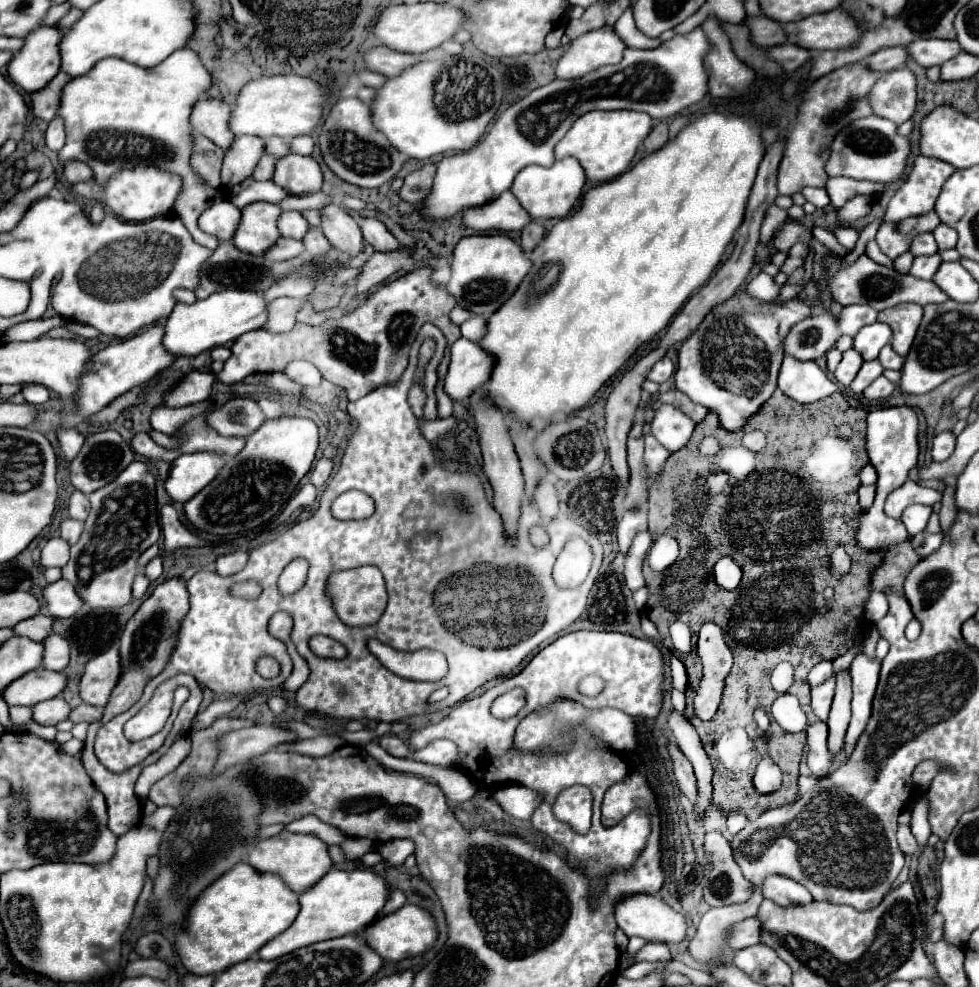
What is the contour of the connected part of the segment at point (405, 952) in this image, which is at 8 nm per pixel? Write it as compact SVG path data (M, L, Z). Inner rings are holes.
M406 903L396 913L378 917L370 927L366 927L366 931L360 931L356 935L360 935L364 939L364 943L370 949L374 949L384 961L402 961L402 959L416 957L416 955L422 955L424 951L428 951L436 943L438 929L436 929L434 917L428 911L424 911L418 905Z

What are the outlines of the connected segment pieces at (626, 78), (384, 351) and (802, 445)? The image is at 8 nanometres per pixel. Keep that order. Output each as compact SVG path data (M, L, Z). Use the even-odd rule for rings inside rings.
M700 29L690 31L688 35L678 35L670 41L664 41L656 49L626 49L624 59L618 65L606 65L600 67L598 71L592 71L590 75L584 75L582 79L554 79L552 83L538 87L530 91L526 97L518 99L512 103L500 117L492 123L490 131L482 137L478 145L474 145L470 151L446 155L438 163L438 171L434 177L434 189L424 201L424 213L432 219L444 219L452 217L456 213L462 213L466 207L476 207L482 203L488 203L496 199L502 191L510 189L516 173L524 169L526 165L542 165L550 167L554 163L554 147L556 143L566 135L566 131L574 125L576 117L602 109L602 111L614 111L614 109L634 109L634 111L644 111L656 121L670 119L684 107L690 107L698 103L706 93L708 93L708 77L702 67L702 59L708 51L706 37Z
M418 267L404 277L382 285L376 293L342 319L326 319L320 325L296 323L288 333L268 333L264 329L250 331L234 341L232 355L218 373L218 379L226 385L240 383L250 373L274 373L284 371L292 361L308 361L318 367L324 379L344 387L350 401L356 401L380 387L386 381L396 379L408 365L410 345L420 327L430 321L442 329L448 343L460 339L460 327L450 321L450 311L456 307L454 297L432 283L432 269Z
M778 389L758 409L758 413L754 413L746 421L746 425L738 431L726 431L724 427L720 427L718 415L714 415L714 411L710 411L704 417L704 421L696 425L696 429L690 437L690 443L686 447L682 447L682 451L676 451L668 457L656 487L652 487L650 495L648 495L648 505L650 505L648 521L650 521L652 537L654 539L658 535L674 537L680 545L680 555L674 561L674 565L670 565L664 571L644 569L646 587L650 591L644 613L658 627L658 633L660 633L664 645L670 643L668 627L674 621L688 623L688 627L694 631L694 635L698 633L698 629L704 621L714 621L716 625L720 625L726 631L724 633L726 643L728 643L730 651L734 653L734 667L726 677L726 685L724 685L718 713L710 721L700 721L694 715L694 709L692 709L694 691L698 689L698 683L702 679L702 667L686 667L688 691L690 691L690 693L686 693L686 717L690 719L690 723L698 731L702 745L704 745L704 751L708 753L708 757L712 761L714 805L718 805L726 813L742 809L750 821L768 809L780 807L780 805L796 799L796 779L799 777L799 770L781 770L784 773L782 787L770 795L758 795L758 791L752 785L754 767L760 761L760 753L754 749L754 741L760 735L760 729L756 727L756 721L754 721L754 709L764 707L764 705L772 705L772 701L778 697L778 693L770 685L772 669L780 661L794 663L796 673L794 673L794 685L790 687L790 693L800 699L800 707L808 715L807 724L810 725L814 721L818 721L818 717L812 715L812 709L810 709L810 687L808 687L806 675L820 661L836 659L836 657L844 655L856 641L856 633L836 633L836 629L844 627L844 625L818 625L818 601L820 601L818 593L822 593L824 587L834 587L836 595L834 595L832 609L838 613L838 619L842 623L846 623L850 619L858 619L862 615L862 605L868 599L870 571L874 567L878 567L878 563L882 559L882 555L878 551L860 549L854 539L854 533L858 529L858 517L860 517L860 505L858 505L860 479L858 479L858 473L868 463L866 415L868 413L864 409L850 407L844 401L840 391L836 391L834 395L830 395L822 401L806 405L806 403L798 403L798 401L782 395L782 391L778 391ZM840 425L852 427L854 433L850 439L838 437ZM748 429L758 429L758 431L766 433L768 445L762 453L754 453L746 447L742 447L742 443L740 443L742 433ZM706 435L714 435L722 445L722 449L712 457L702 457L698 453L698 443ZM712 473L728 473L730 475L728 485L724 487L722 495L712 497L710 493L704 493L706 479ZM794 485L810 487L810 495L790 495L790 487L794 489ZM836 547L844 547L852 559L852 569L842 579L836 579L834 575L830 575L830 571L818 567L818 559L826 559ZM720 557L734 557L734 561L742 567L742 573L744 573L742 585L738 585L734 591L728 591L728 593L716 585L714 573L712 573L712 567ZM808 643L814 645L812 659L802 657L802 649Z

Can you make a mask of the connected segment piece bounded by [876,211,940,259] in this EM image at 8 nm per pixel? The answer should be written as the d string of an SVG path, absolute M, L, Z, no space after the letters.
M934 211L900 221L900 223L882 223L876 233L876 243L886 257L896 259L898 255L910 249L910 243L916 235L932 233L938 225L940 225L940 219Z

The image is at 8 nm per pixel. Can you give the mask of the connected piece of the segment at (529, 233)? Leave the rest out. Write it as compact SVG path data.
M532 221L532 223L528 223L528 225L522 229L522 241L520 241L520 245L522 245L522 249L526 251L526 255L528 255L530 251L534 251L534 247L542 241L544 231L546 231L546 229L544 229L538 221Z

